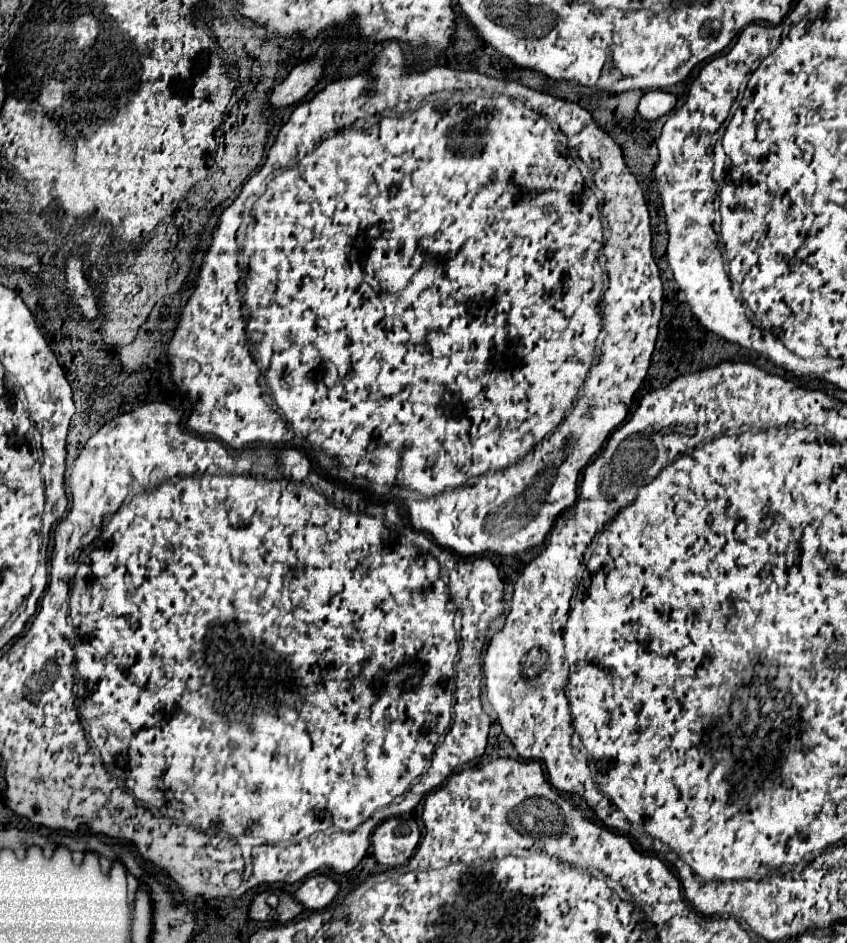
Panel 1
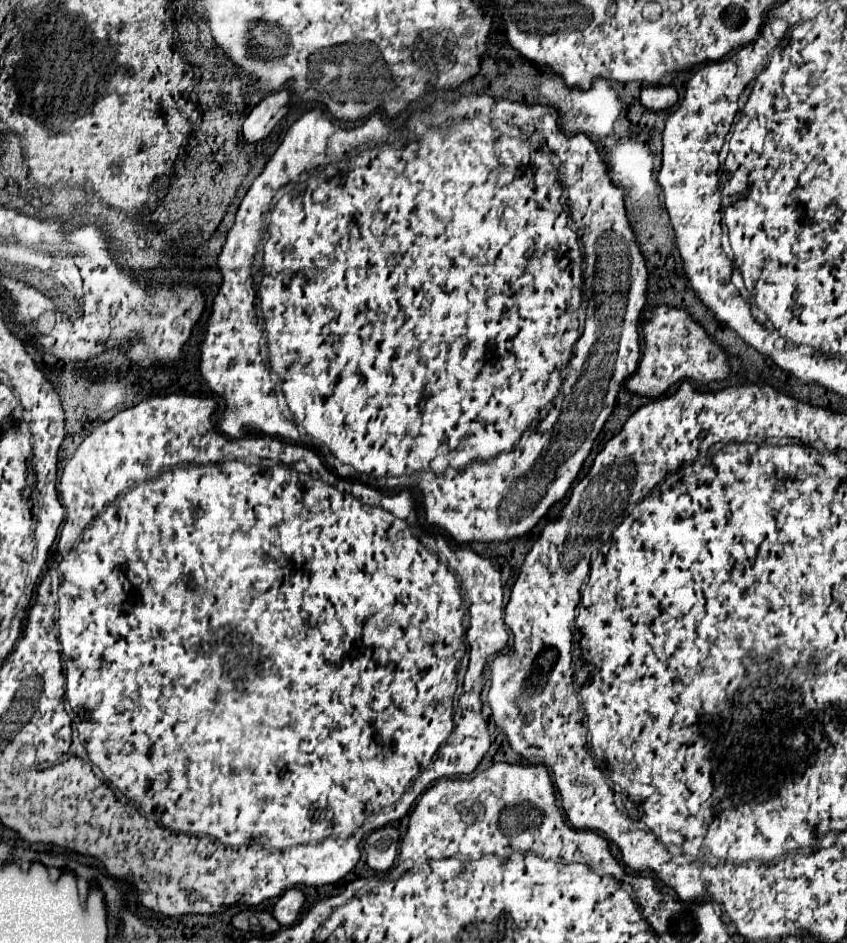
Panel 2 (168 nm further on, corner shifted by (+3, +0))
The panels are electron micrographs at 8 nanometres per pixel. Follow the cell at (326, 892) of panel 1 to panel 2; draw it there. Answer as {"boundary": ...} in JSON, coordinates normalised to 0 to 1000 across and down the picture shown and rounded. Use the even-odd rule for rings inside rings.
{"boundary":[[[344,943],[332,949],[332,953],[322,962],[322,970],[329,975],[332,981],[346,981],[358,964],[360,947],[355,943]]]}

